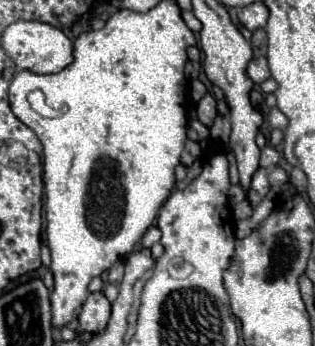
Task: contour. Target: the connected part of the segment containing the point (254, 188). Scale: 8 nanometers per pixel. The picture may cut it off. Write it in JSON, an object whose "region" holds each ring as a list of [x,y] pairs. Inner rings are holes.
{"region":[[[259,168],[257,174],[253,176],[251,190],[249,190],[249,200],[251,200],[251,204],[253,204],[253,206],[259,204],[259,202],[267,196],[269,188],[271,188],[271,184],[269,184],[269,172],[267,172],[267,168]]]}

